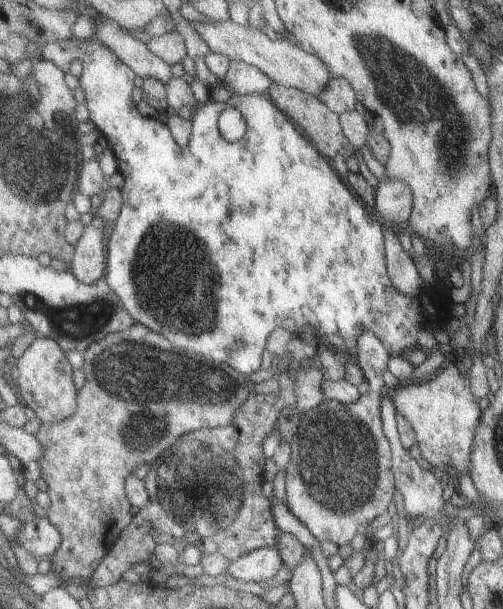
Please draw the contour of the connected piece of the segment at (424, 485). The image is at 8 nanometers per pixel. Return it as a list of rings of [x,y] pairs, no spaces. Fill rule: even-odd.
[[[386,392],[381,395],[379,413],[382,432],[387,438],[390,447],[390,470],[394,477],[394,489],[397,489],[397,491],[401,493],[401,497],[403,497],[403,507],[407,515],[407,519],[421,515],[425,520],[432,519],[437,523],[440,523],[444,527],[445,531],[448,526],[449,518],[445,516],[443,511],[443,504],[445,502],[441,498],[441,493],[443,493],[442,486],[435,478],[435,475],[433,475],[429,470],[422,470],[421,467],[417,465],[417,462],[408,454],[408,450],[401,445],[396,430],[396,409]]]

